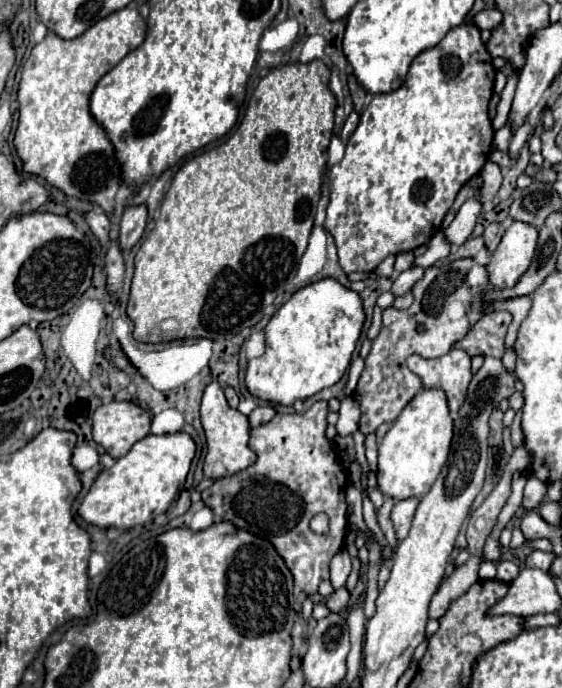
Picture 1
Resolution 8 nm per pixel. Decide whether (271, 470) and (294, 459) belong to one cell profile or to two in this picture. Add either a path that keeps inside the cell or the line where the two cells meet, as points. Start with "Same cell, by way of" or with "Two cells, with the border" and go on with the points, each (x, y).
Same cell, by way of (285, 468)

